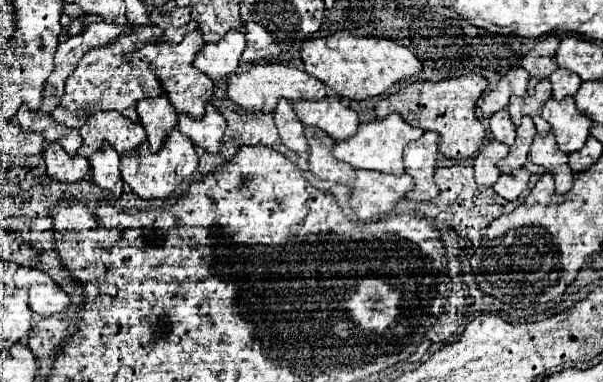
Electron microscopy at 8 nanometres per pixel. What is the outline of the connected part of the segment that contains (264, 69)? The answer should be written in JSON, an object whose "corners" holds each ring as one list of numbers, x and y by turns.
{"corners":[[255,64,251,70,235,74,227,82,227,96,249,112,273,112,281,98,295,100,321,100,325,98,325,84,303,70,285,66,285,64]]}

